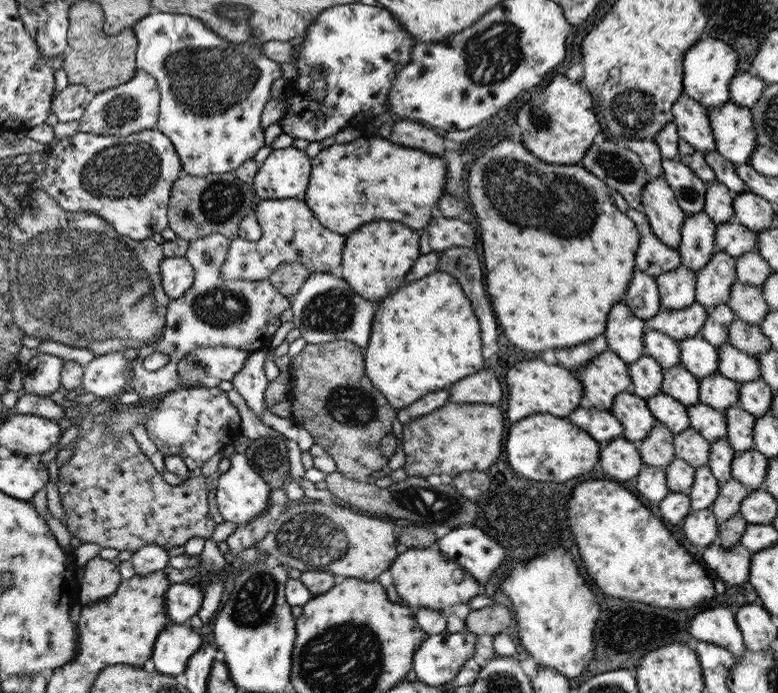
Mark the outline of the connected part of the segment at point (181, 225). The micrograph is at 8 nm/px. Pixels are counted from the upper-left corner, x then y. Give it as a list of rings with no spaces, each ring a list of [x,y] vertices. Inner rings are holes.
[[[233,171],[207,176],[191,176],[182,172],[172,182],[169,196],[166,207],[168,228],[175,233],[175,237],[188,244],[212,233],[220,233],[230,241],[238,239],[238,224],[252,213],[256,200],[250,184],[239,180]]]

